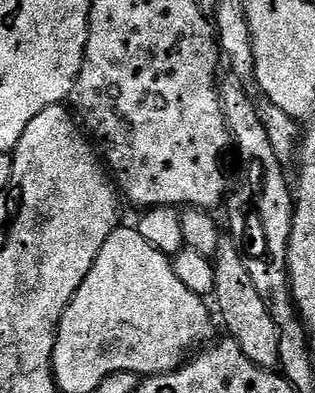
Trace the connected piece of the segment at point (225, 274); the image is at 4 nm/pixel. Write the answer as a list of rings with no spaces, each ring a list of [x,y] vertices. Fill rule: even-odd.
[[[231,240],[221,241],[214,255],[214,288],[216,293],[215,309],[218,318],[224,321],[227,337],[233,338],[246,352],[246,360],[254,360],[254,364],[263,370],[275,371],[280,365],[278,356],[278,324],[274,324],[274,316],[270,316],[270,308],[266,308],[266,300],[254,288],[254,280],[250,280],[250,272],[246,272],[246,264],[238,252],[236,243]]]

